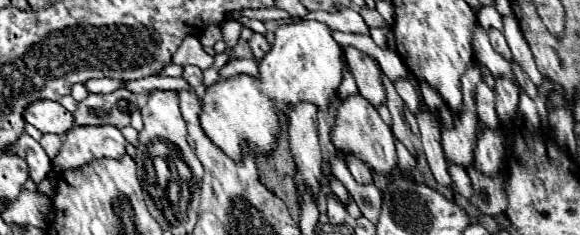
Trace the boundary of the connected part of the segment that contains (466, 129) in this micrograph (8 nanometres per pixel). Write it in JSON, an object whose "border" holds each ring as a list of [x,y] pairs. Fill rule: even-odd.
{"border":[[[471,64],[461,76],[463,82],[463,110],[459,114],[459,125],[443,132],[443,150],[453,164],[471,168],[473,150],[477,142],[477,108],[475,108],[475,86],[483,80],[479,64]]]}

